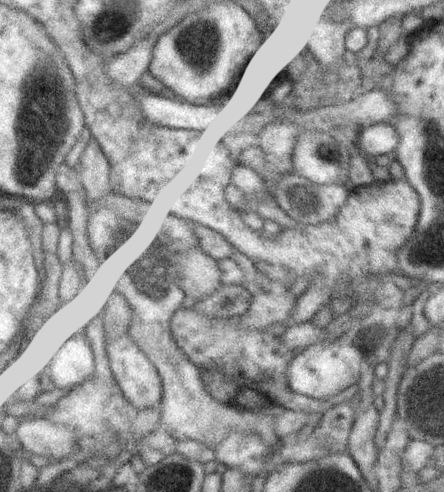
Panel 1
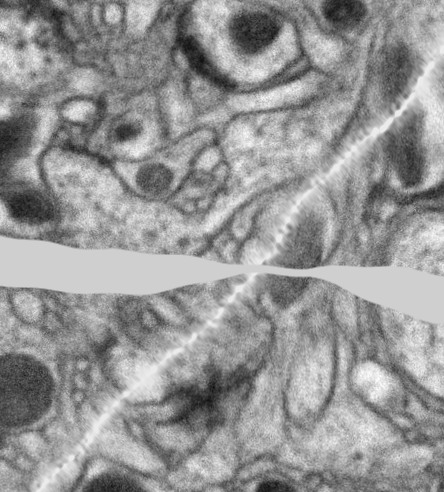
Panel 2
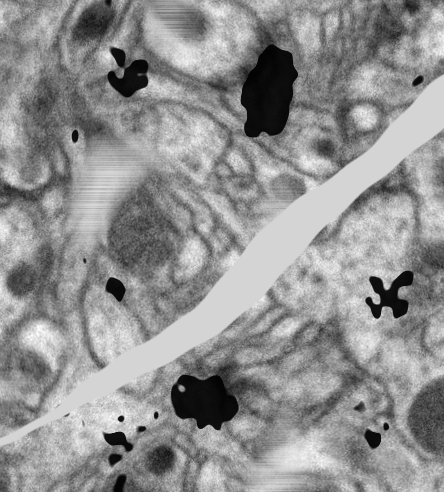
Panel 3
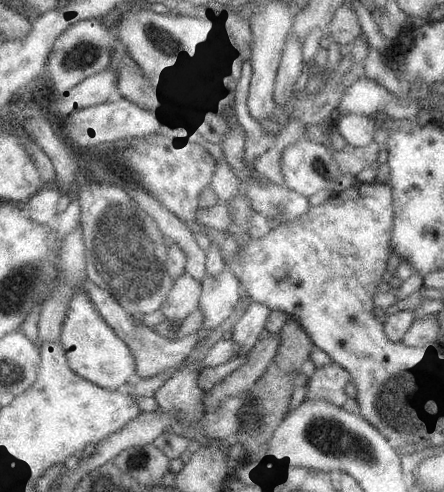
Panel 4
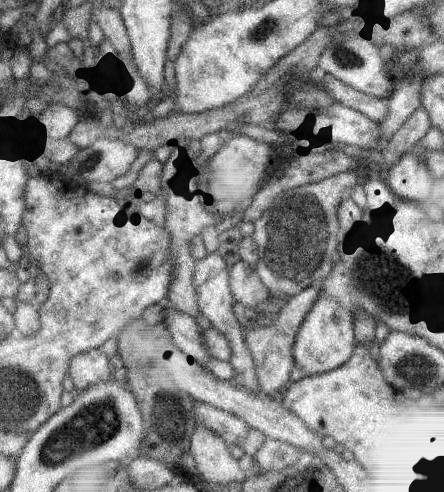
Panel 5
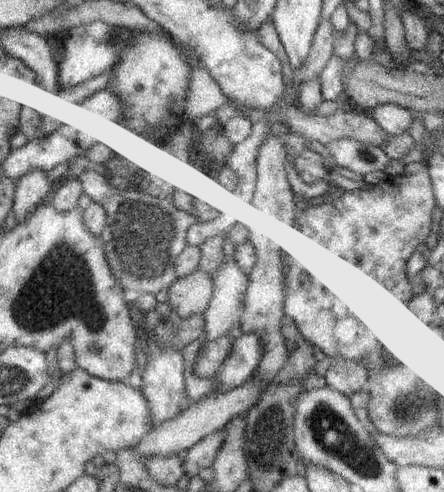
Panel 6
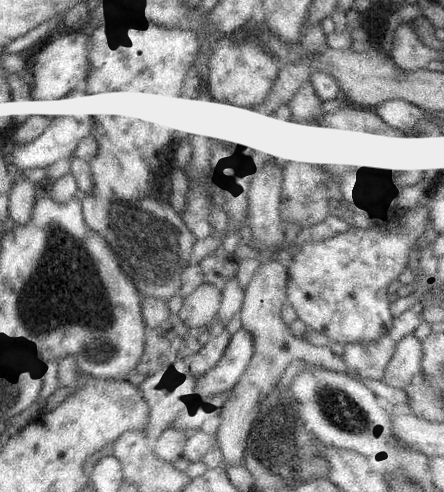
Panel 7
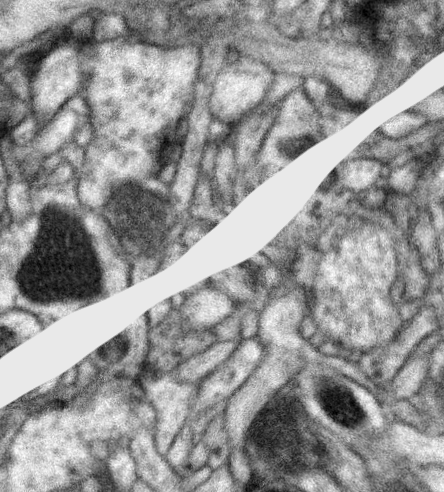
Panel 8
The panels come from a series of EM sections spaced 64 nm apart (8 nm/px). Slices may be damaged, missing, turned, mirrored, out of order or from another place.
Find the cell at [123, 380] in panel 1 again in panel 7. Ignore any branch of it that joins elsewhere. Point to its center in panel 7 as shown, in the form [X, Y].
[60, 282]

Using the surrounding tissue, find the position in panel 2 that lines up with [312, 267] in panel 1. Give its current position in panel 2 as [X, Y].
[158, 237]

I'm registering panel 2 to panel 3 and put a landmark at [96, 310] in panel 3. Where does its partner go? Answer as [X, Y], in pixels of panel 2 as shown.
[323, 341]

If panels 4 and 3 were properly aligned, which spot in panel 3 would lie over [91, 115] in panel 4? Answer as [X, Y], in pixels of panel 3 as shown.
[99, 90]

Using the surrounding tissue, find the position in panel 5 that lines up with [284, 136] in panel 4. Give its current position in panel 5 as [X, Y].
[136, 128]

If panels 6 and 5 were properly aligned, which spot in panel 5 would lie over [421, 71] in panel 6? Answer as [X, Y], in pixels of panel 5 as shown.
[17, 69]

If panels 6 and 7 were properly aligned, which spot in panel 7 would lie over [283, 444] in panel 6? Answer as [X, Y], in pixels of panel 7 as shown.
[293, 437]

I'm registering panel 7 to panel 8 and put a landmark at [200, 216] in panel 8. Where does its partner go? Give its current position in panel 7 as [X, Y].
[216, 247]

